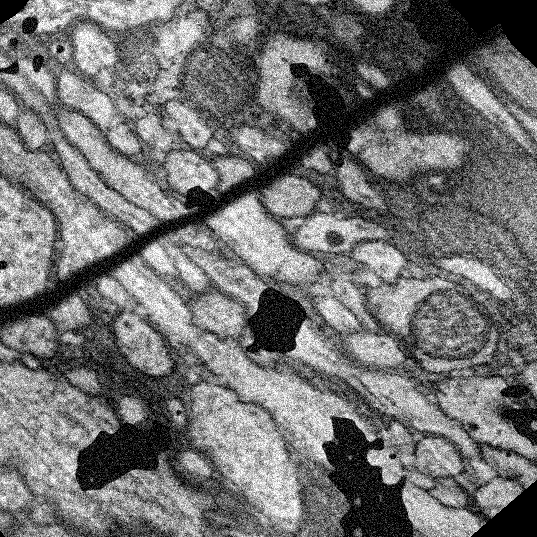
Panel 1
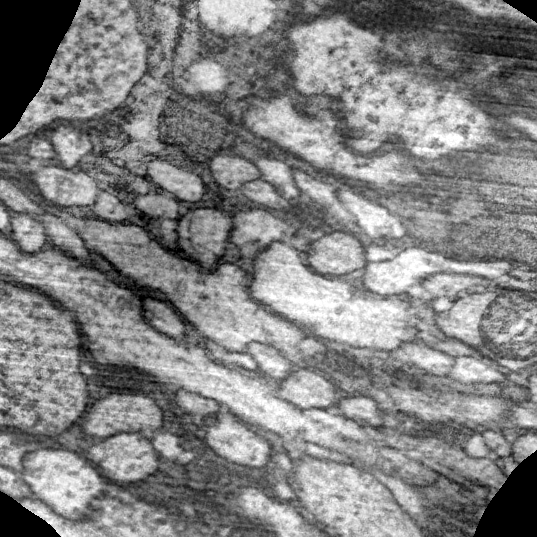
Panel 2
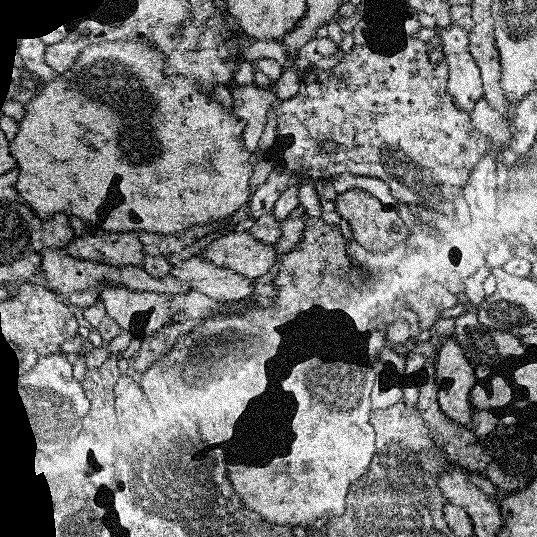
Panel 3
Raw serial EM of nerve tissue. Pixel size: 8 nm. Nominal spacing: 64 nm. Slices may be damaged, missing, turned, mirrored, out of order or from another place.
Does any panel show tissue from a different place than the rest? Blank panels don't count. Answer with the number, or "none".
3

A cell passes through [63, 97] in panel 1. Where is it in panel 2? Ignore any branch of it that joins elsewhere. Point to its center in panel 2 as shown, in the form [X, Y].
[60, 187]

